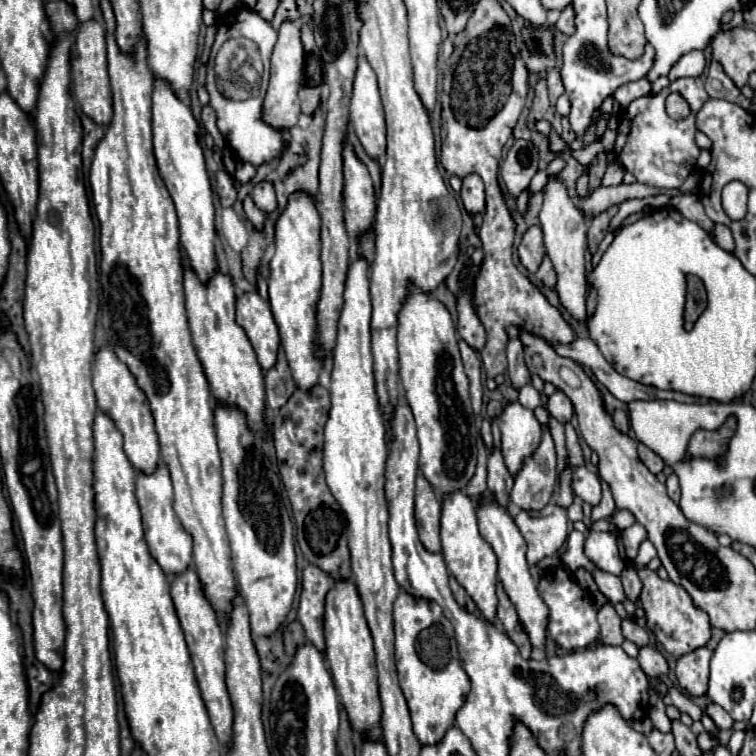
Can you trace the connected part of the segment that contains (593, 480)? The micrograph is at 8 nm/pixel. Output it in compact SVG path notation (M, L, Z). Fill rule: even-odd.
M586 466L576 468L576 472L572 476L572 488L578 498L582 498L584 502L588 502L592 506L596 506L602 498L600 478L596 472L590 472Z

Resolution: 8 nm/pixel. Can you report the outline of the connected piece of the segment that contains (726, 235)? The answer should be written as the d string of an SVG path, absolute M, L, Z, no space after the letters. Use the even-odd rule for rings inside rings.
M716 224L716 228L712 230L712 238L714 238L714 242L716 242L720 248L724 248L724 250L728 250L728 252L734 250L732 232L728 232L728 228L724 228L722 224Z

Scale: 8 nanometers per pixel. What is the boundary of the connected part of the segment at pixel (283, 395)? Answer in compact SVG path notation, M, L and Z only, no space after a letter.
M278 352L278 362L266 372L266 402L270 408L282 408L288 402L288 396L296 390L284 352Z

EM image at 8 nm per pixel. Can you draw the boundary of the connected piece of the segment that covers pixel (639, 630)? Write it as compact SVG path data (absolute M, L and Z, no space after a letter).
M626 618L622 620L622 634L624 634L624 638L632 640L638 648L642 648L642 646L648 644L646 630L642 626L638 626L636 622L632 622L632 620L626 620Z

